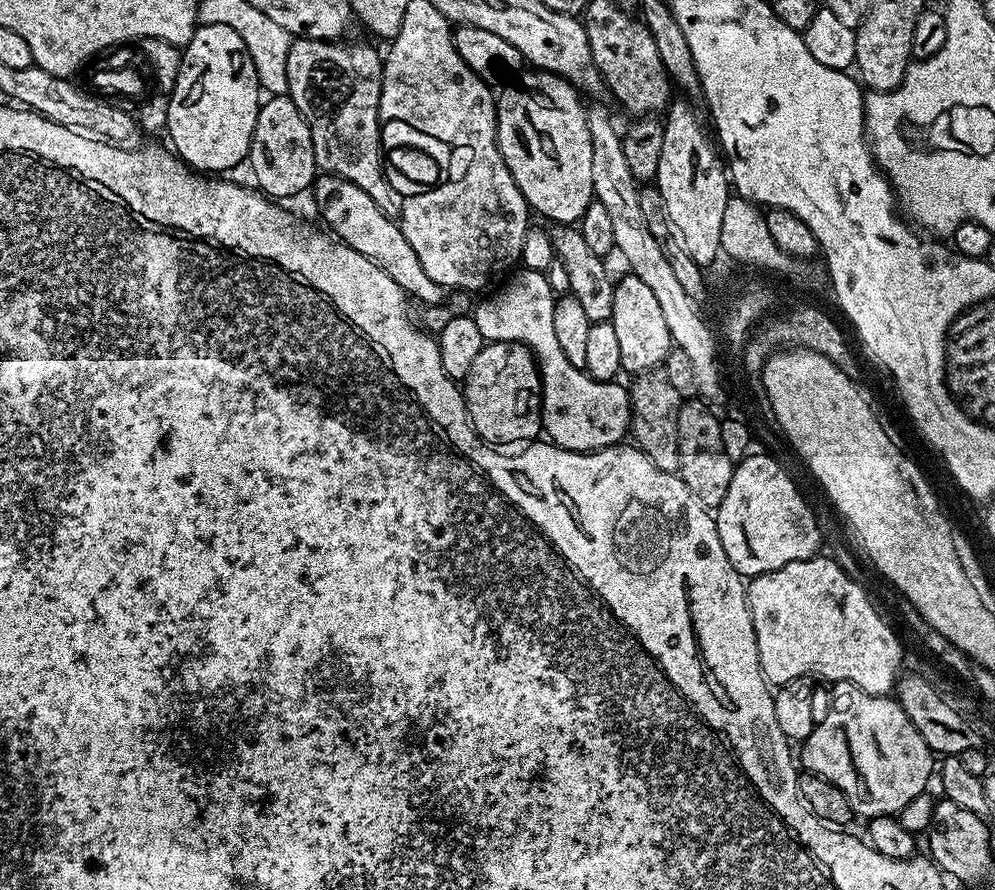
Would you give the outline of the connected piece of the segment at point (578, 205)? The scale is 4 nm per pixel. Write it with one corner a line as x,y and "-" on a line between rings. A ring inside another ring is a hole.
525,71
508,87
512,86
499,93
496,101
496,148
502,154
522,198
535,215
537,212
545,216
552,224
575,225
594,199
590,182
592,147
586,104
580,101
581,93
554,72

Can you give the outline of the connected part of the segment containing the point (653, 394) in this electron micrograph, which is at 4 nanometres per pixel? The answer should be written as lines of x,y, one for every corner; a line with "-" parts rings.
653,370
645,372
637,375
633,380
636,381
630,384
630,395
632,397
631,439
636,439
633,441
646,453
650,458
650,462
654,462
654,466
658,466
658,470
679,473
680,451
678,450
678,418
682,397
678,394
678,390
674,390
674,386
670,386
670,378
666,378
663,371

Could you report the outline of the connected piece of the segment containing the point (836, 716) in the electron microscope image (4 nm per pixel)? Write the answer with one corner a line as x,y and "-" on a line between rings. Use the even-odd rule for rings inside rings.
843,682
833,683
831,688
832,701
828,704
828,713
819,717
816,728
802,741
801,748
804,749
798,752
803,771
818,774
826,778
826,782
834,782
834,786
846,794
846,802
850,802
857,817
898,814
910,798
918,798
918,794
929,787
928,779
934,776
933,752
926,746
922,734
918,734
914,722
906,718
899,700
891,695
871,696
858,686

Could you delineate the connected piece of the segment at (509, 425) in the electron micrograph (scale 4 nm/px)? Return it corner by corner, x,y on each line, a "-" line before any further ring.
514,342
485,343
474,366
470,368
462,388
468,417
476,433
485,442
516,444
519,440
532,442
542,432
542,385
536,357
526,346

